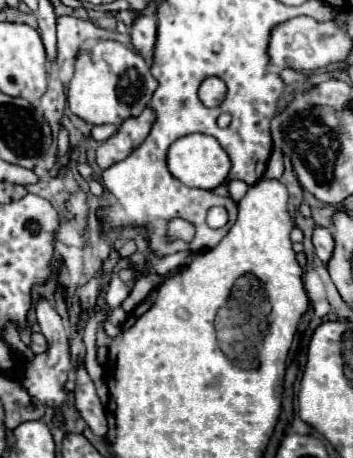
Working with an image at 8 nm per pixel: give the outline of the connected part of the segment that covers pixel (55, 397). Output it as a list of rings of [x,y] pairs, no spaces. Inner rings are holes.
[[[39,299],[37,305],[35,305],[35,313],[37,313],[37,323],[41,327],[41,333],[45,335],[47,343],[49,343],[49,349],[41,355],[35,355],[33,361],[29,361],[21,373],[21,383],[25,385],[27,393],[31,397],[35,397],[37,401],[41,401],[43,405],[49,405],[49,407],[61,407],[65,403],[65,387],[63,383],[67,381],[67,371],[71,369],[71,359],[69,359],[69,337],[67,337],[67,331],[63,327],[63,321],[61,317],[57,315],[57,311],[53,309],[53,305],[47,301],[47,299]]]

